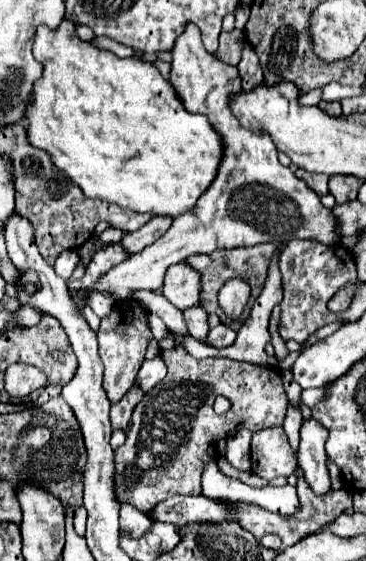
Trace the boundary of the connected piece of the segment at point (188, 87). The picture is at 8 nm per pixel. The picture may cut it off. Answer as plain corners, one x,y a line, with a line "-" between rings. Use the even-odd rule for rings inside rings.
187,25
183,35
177,37
171,55
171,83
185,99
183,105
191,113
205,115
223,139
223,159
219,163
215,183
211,183
211,187
199,197
195,211
191,211
191,215
179,215
169,231
151,247
129,255
123,263
107,271
107,275
101,275
95,287
79,291
73,297
79,311
83,311
91,293
109,293
115,301
125,301
131,299
137,289
159,291
163,287
165,271
191,255
259,243
279,245
289,239
315,239
323,245
339,245
341,237
335,233
337,221
331,209
323,207
319,195
297,179
289,167
279,163
277,147
271,143
269,135
247,131
235,115
231,115
231,95
239,95
239,91
243,91
237,67
207,53
195,25

